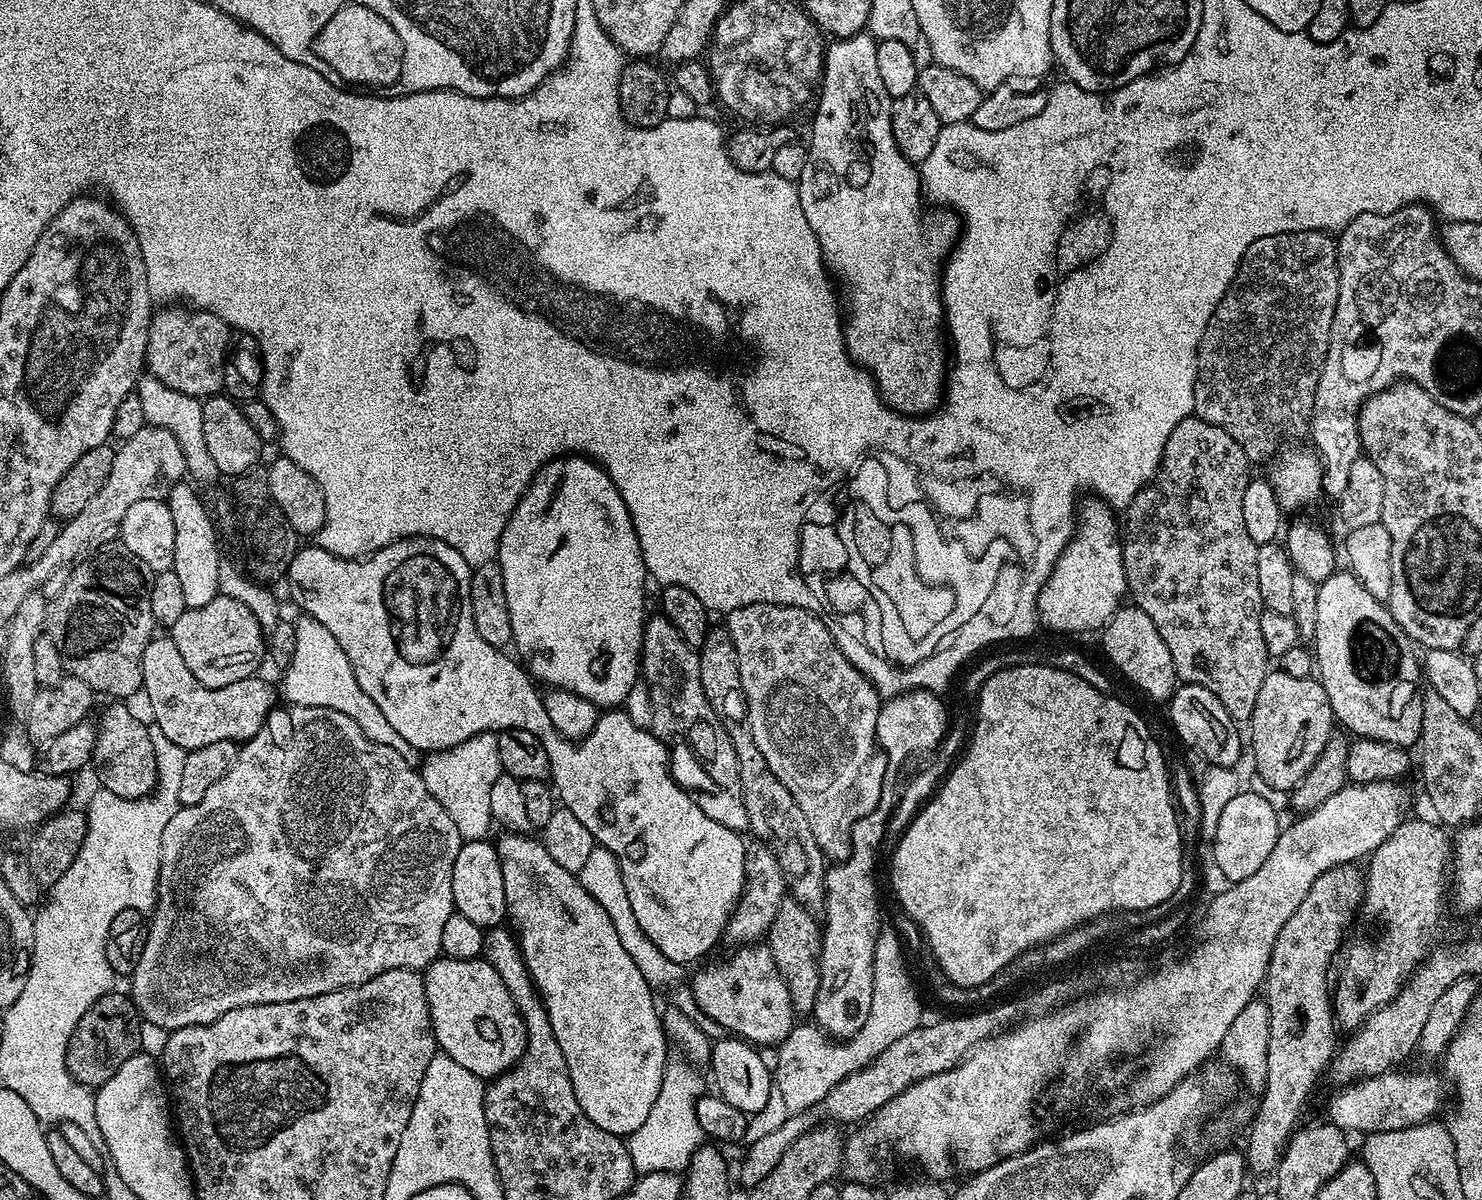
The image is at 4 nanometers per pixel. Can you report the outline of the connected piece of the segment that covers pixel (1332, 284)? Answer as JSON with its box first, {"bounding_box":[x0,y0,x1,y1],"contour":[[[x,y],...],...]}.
{"bounding_box":[1195,230,1340,465],"contour":[[[1306,230],[1305,232],[1273,232],[1271,236],[1258,238],[1246,250],[1246,254],[1236,271],[1236,277],[1233,278],[1231,286],[1226,290],[1222,302],[1218,302],[1218,306],[1202,334],[1202,342],[1196,355],[1195,415],[1199,416],[1201,420],[1226,430],[1226,434],[1230,434],[1230,438],[1234,438],[1234,442],[1238,442],[1244,447],[1244,453],[1247,454],[1249,461],[1253,465],[1262,463],[1264,459],[1267,461],[1281,445],[1291,441],[1288,440],[1291,436],[1307,437],[1309,435],[1312,411],[1314,410],[1314,394],[1316,393],[1324,359],[1328,353],[1330,330],[1332,329],[1334,314],[1338,306],[1340,271],[1336,265],[1336,246],[1337,241],[1329,233],[1315,232],[1314,230]]]}

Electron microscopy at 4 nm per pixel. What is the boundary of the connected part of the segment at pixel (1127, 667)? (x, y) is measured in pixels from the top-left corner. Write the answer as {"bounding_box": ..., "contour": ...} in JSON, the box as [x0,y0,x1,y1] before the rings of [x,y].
{"bounding_box":[1102,606,1178,701],"contour":[[[1121,606],[1104,625],[1102,635],[1104,635],[1104,652],[1108,655],[1109,662],[1130,683],[1137,684],[1152,700],[1171,701],[1172,693],[1178,687],[1174,658],[1170,658],[1170,650],[1166,650],[1162,634],[1158,634],[1154,622],[1150,622],[1150,614],[1135,606]]]}

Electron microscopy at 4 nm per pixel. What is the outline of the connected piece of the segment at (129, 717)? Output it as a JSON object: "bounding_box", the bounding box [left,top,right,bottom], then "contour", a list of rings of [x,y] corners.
{"bounding_box":[91,702,156,798],"contour":[[[112,702],[108,709],[98,719],[98,731],[96,745],[92,751],[91,767],[96,767],[96,776],[101,780],[103,791],[113,792],[122,798],[139,798],[152,795],[156,786],[156,755],[154,754],[154,742],[150,742],[148,733],[149,725],[143,724],[130,709],[127,703]]]}

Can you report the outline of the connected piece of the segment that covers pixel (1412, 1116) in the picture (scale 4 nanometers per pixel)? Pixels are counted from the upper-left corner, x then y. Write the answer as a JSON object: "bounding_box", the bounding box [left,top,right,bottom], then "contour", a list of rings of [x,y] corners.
{"bounding_box":[1327,1070,1441,1134],"contour":[[[1389,1070],[1380,1076],[1365,1076],[1343,1085],[1328,1100],[1327,1119],[1348,1134],[1398,1130],[1431,1121],[1440,1108],[1441,1077],[1432,1072],[1400,1071]]]}

